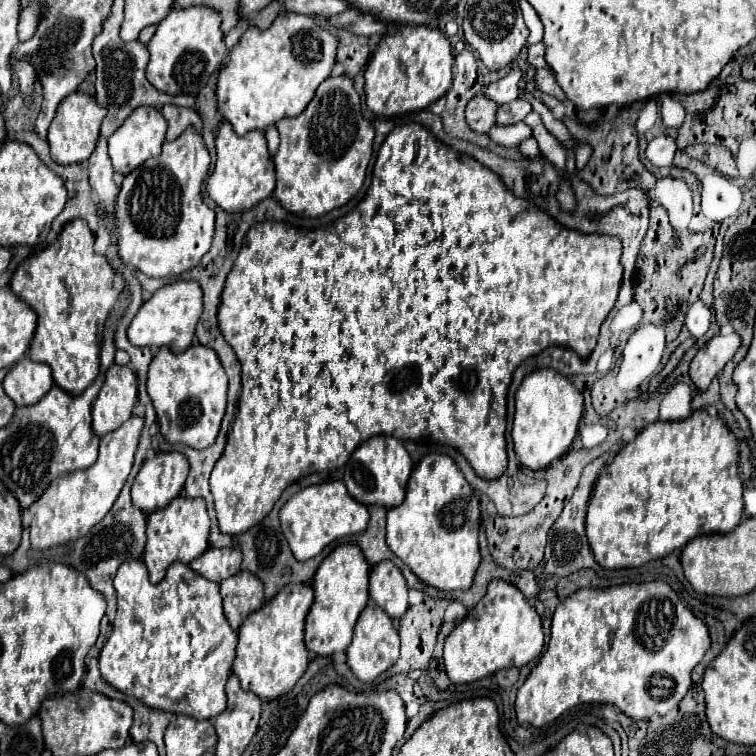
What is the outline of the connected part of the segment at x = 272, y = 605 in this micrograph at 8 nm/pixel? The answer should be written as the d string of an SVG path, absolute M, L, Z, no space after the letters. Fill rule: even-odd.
M288 585L274 599L262 605L262 609L248 615L238 631L236 659L232 663L232 673L240 679L244 691L252 691L260 699L276 699L288 693L306 673L310 653L304 645L304 619L312 603L312 585Z

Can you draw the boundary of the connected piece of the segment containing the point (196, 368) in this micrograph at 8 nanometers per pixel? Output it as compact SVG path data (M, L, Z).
M192 345L184 353L172 353L160 347L148 369L148 395L158 413L160 433L170 443L184 443L192 449L206 449L214 443L226 409L228 379L216 351L204 345Z

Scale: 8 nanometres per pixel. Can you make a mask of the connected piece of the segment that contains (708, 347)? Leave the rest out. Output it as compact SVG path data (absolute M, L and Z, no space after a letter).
M718 333L708 339L708 343L696 353L690 363L690 379L700 391L704 391L710 381L724 369L724 365L734 357L740 347L740 341L742 339L738 333Z

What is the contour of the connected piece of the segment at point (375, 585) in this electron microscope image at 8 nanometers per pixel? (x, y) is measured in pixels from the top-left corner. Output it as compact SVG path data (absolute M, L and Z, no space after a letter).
M392 561L378 563L370 573L370 599L390 619L400 619L408 609L408 587L404 575Z

